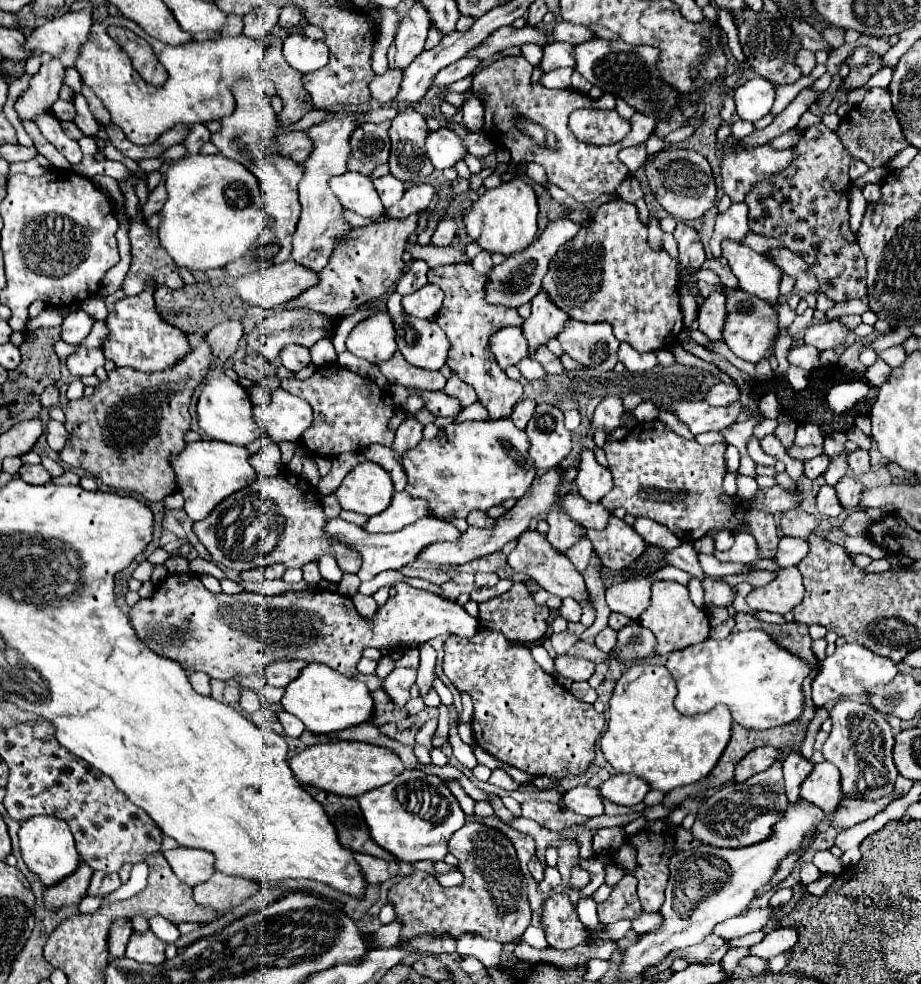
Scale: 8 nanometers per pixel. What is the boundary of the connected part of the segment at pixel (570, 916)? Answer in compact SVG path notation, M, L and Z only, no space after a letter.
M551 894L543 902L543 914L541 914L541 924L545 926L545 938L549 940L551 948L575 948L579 944L587 944L591 940L591 932L579 922L577 912L569 900L567 894Z

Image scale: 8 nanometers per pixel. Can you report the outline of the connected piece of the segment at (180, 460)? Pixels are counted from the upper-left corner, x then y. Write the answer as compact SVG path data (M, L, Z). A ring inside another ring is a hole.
M199 440L187 444L185 450L173 458L173 468L177 474L179 492L185 498L185 512L189 514L189 518L191 520L207 518L219 502L255 482L259 474L249 460L251 452L243 446L233 446L217 440Z

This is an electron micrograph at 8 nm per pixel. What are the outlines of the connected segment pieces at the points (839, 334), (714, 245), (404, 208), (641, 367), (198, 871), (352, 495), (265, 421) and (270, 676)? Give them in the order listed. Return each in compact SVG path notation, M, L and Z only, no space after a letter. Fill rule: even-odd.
M827 320L827 322L817 322L809 326L803 340L805 344L815 346L817 350L835 350L845 344L849 334L851 330L839 320Z
M733 202L729 210L717 214L715 234L709 242L709 248L713 256L721 256L721 240L731 238L735 242L741 242L741 238L749 232L747 226L747 204L745 202Z
M427 182L425 184L415 184L415 186L407 188L403 198L395 206L391 206L387 212L391 212L393 218L419 214L419 212L423 212L429 206L433 196L435 196L433 184L427 184Z
M621 344L621 348L619 348L619 360L625 364L625 368L629 372L645 372L645 370L651 370L651 368L655 368L659 364L655 352L651 352L651 354L639 354L637 350L633 350L627 344Z
M179 846L175 850L163 852L163 856L171 864L177 878L189 886L209 880L215 872L215 856L207 850Z
M361 462L345 476L335 498L343 510L375 516L389 506L393 492L391 478L379 464Z
M275 388L267 406L255 406L255 418L263 428L263 434L275 442L297 442L311 426L313 410L299 396L283 388Z
M277 660L277 662L271 662L265 668L267 684L285 688L291 680L297 678L297 674L301 672L301 668L305 668L305 666L307 666L305 660Z

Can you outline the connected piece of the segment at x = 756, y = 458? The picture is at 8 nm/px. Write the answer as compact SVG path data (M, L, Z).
M752 436L747 443L747 452L751 459L756 463L761 463L764 466L771 466L776 463L776 460L765 454L760 446L759 440Z

